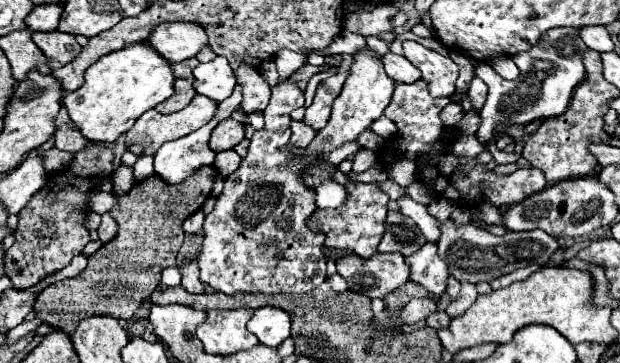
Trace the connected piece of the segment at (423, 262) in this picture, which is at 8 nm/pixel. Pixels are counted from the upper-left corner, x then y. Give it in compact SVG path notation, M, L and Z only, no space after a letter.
M426 243L420 251L406 259L410 265L410 279L428 289L430 295L440 297L448 285L448 265L438 257L436 243Z

